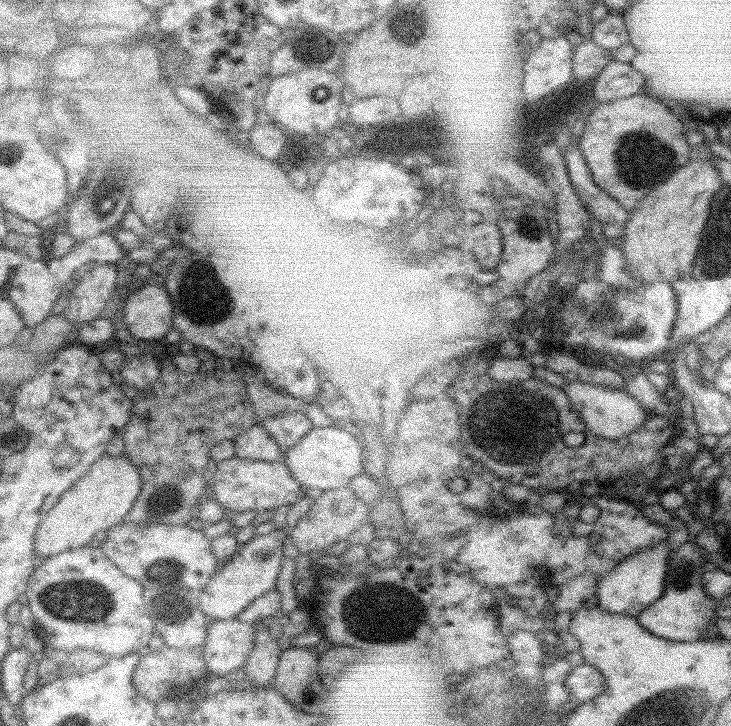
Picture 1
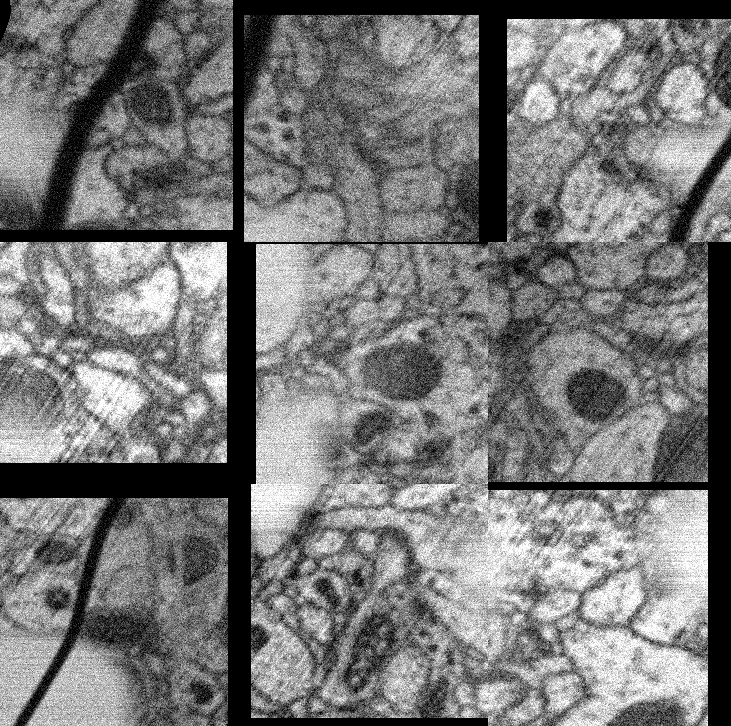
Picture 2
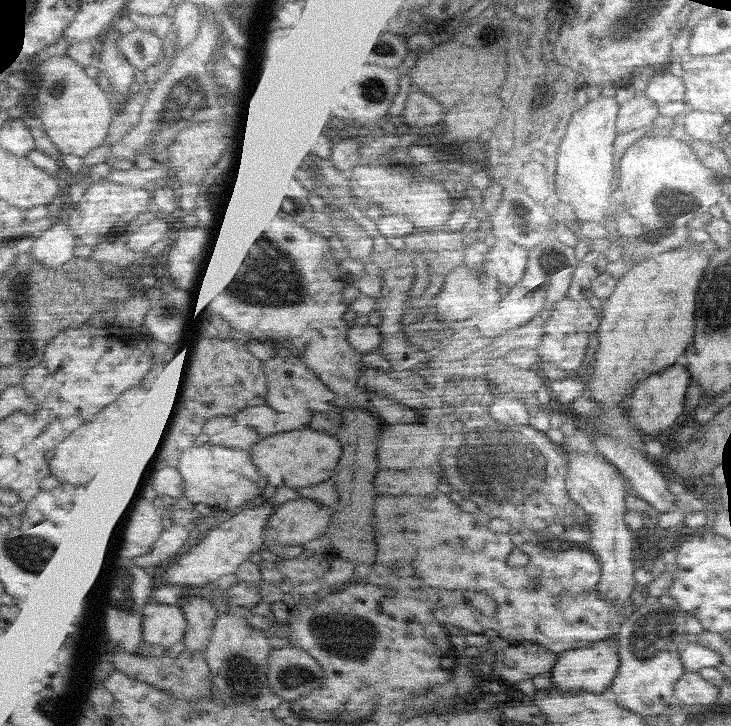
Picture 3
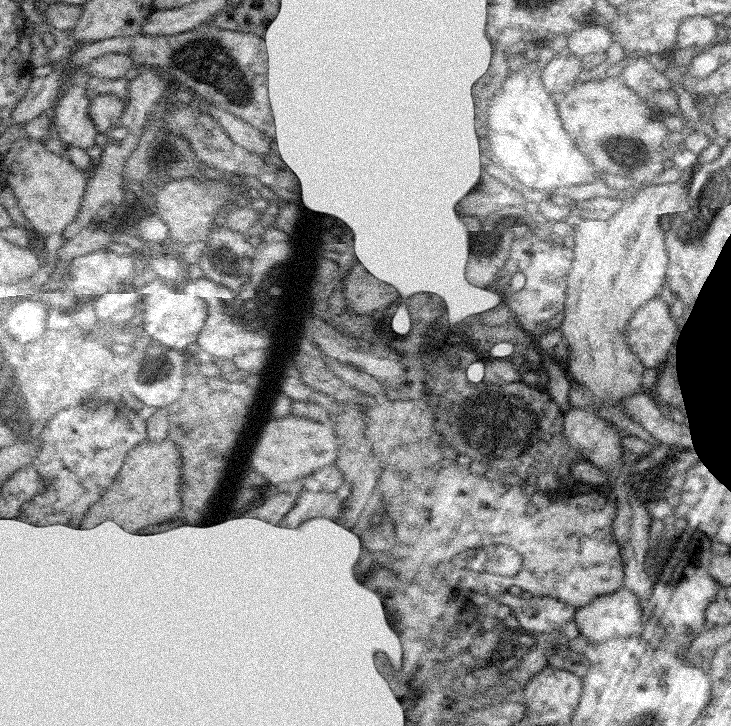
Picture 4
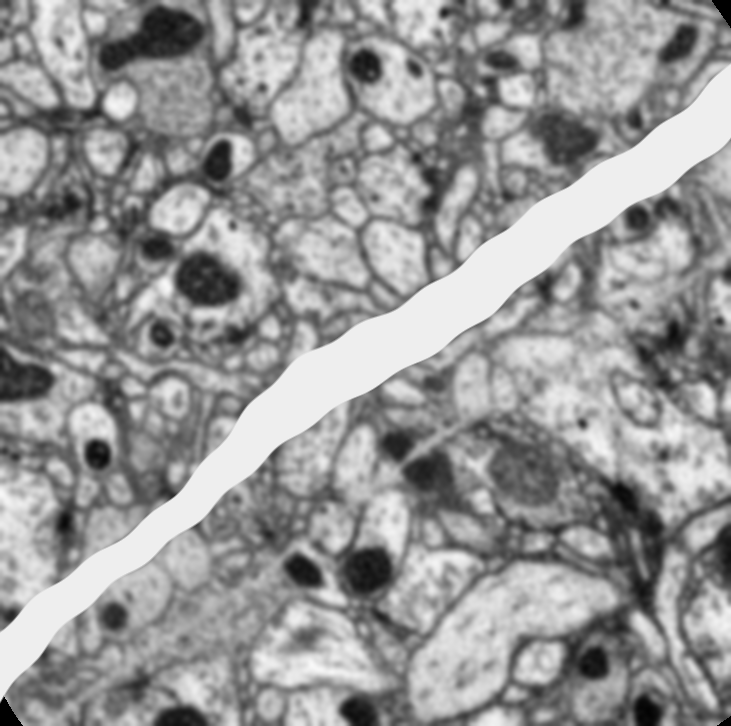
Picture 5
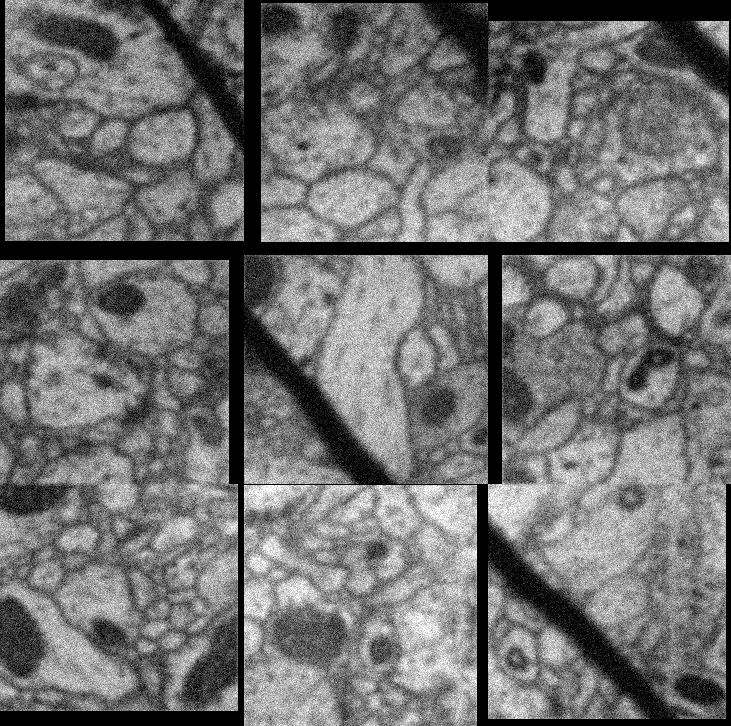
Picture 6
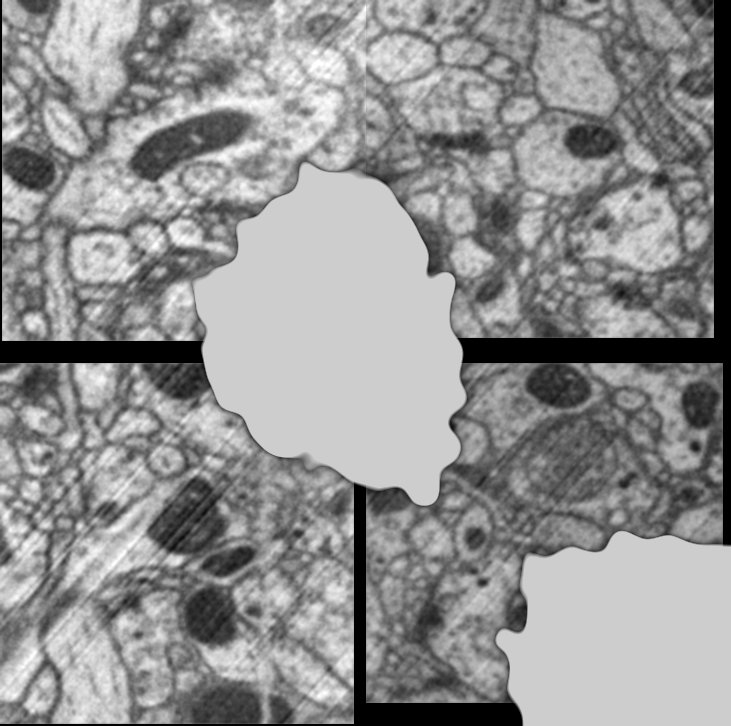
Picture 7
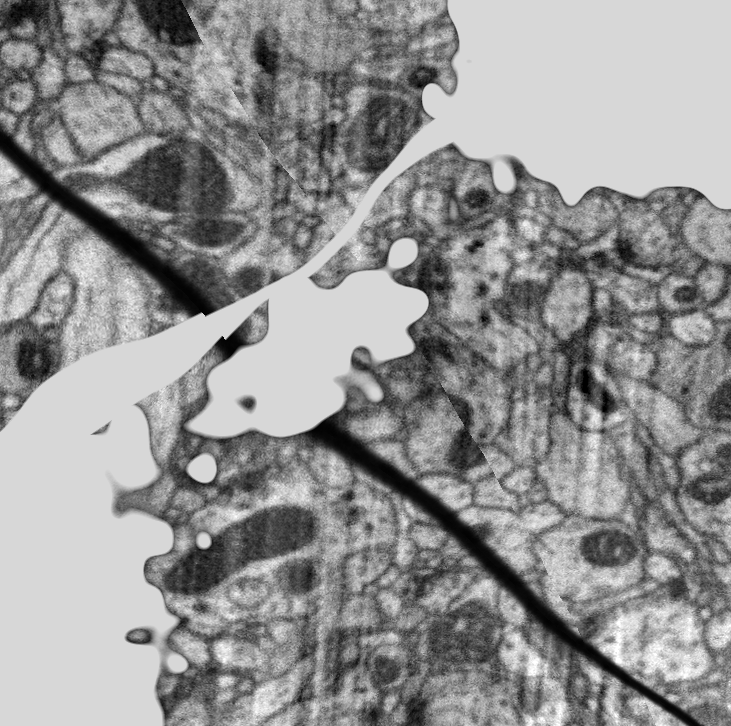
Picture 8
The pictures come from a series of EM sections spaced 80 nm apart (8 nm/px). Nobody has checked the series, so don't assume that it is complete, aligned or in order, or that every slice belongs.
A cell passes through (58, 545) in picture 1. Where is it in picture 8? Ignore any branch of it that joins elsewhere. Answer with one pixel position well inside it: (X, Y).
(582, 474)

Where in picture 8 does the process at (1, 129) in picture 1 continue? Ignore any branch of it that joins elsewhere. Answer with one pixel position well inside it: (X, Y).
(722, 225)

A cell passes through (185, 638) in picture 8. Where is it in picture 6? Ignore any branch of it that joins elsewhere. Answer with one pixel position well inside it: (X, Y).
(111, 137)

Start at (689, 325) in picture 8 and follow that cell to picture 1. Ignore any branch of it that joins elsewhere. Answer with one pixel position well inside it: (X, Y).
(2, 327)

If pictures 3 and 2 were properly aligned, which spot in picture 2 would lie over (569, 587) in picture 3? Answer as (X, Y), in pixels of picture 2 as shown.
(580, 534)

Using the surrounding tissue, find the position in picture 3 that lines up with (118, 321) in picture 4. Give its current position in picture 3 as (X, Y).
(145, 256)

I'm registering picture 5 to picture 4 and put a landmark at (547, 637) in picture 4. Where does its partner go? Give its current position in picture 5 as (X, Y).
(728, 397)

